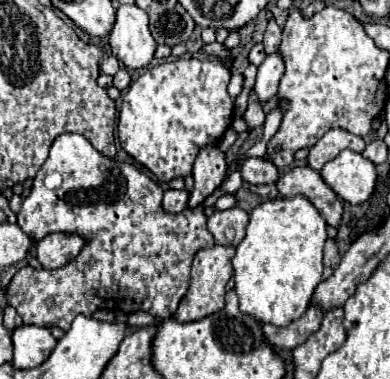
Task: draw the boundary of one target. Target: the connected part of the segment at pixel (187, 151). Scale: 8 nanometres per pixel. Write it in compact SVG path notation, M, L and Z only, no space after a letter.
M200 58L164 62L146 70L136 82L128 86L128 92L122 98L122 108L118 114L118 138L122 148L142 166L146 166L158 178L158 182L168 182L176 176L188 176L198 152L208 144L218 144L232 122L234 100L226 92L228 82L230 70L224 64Z

